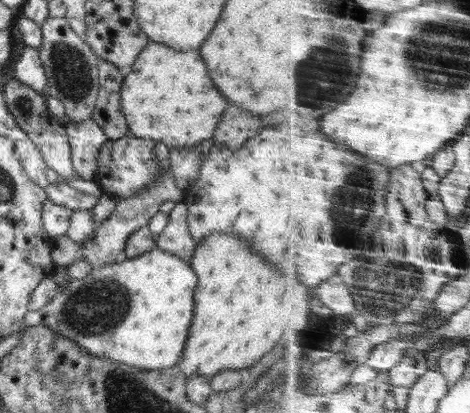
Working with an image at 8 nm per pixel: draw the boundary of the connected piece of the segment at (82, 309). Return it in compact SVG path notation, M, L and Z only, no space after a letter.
M154 247L138 257L127 257L121 263L114 262L101 268L93 268L86 277L68 281L43 309L29 310L23 319L23 327L44 324L75 341L90 355L105 357L132 367L148 371L171 368L183 358L193 318L193 295L197 283L196 272L188 262Z

